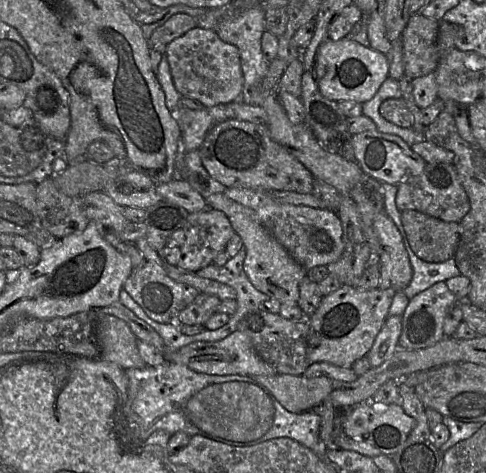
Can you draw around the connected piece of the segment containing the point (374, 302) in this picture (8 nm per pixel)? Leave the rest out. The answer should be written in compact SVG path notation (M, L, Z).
M342 285L335 292L323 297L318 309L306 318L309 327L309 363L328 362L351 368L357 359L366 356L389 317L389 309L396 293L392 288L362 290L356 286Z

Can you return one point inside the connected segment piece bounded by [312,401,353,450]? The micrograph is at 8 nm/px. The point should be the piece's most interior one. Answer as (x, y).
(333, 415)

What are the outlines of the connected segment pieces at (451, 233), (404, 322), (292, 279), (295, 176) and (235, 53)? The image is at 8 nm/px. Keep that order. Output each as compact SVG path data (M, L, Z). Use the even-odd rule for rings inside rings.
M416 210L401 211L401 222L413 252L423 261L442 263L454 258L460 225Z
M445 282L435 283L411 298L401 318L398 349L422 349L443 340L446 314L457 303Z
M224 193L212 194L204 199L209 208L221 211L228 217L233 230L240 236L246 250L243 267L252 285L270 299L298 305L299 284L306 277L307 270L259 222L255 211L227 198Z
M229 118L213 125L199 147L200 158L210 176L226 188L293 191L311 194L312 173L286 148L274 141L266 124Z
M195 27L187 31L167 44L165 56L174 86L182 97L197 99L204 107L231 103L241 97L244 80L238 48L221 40L214 30Z

